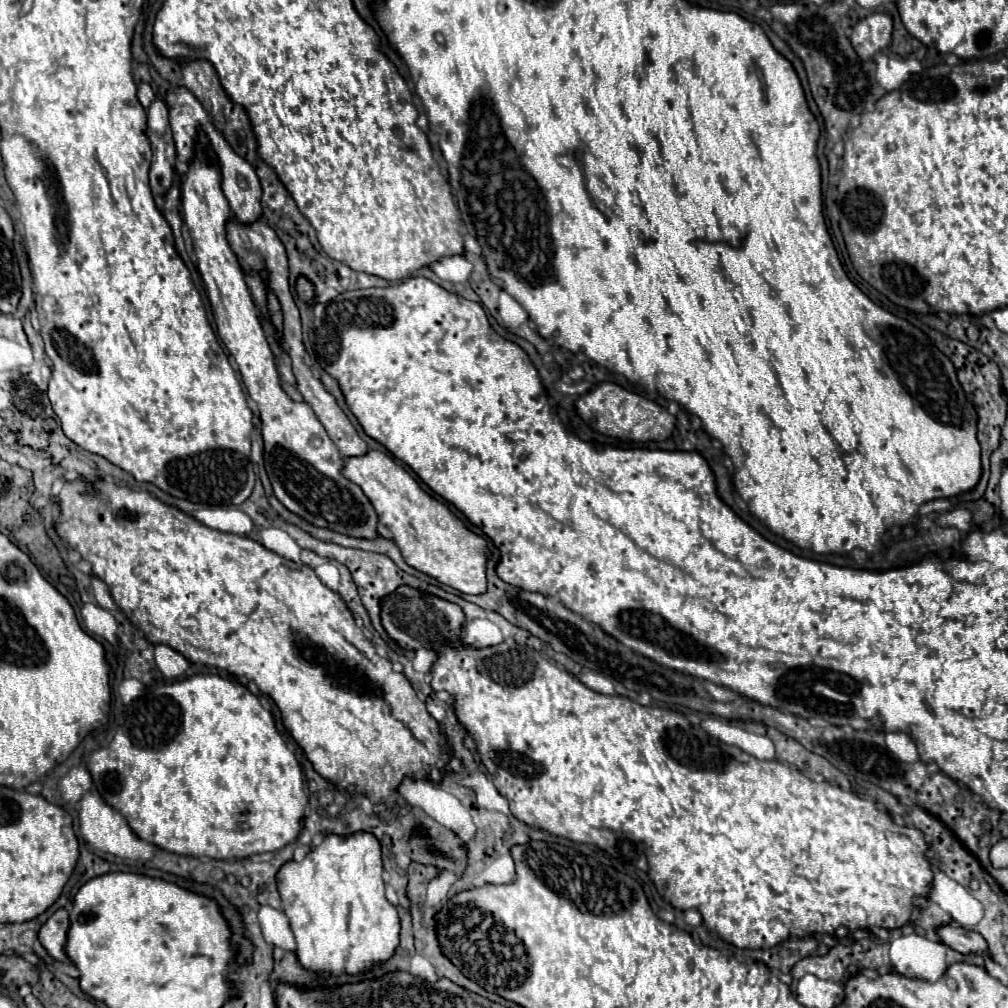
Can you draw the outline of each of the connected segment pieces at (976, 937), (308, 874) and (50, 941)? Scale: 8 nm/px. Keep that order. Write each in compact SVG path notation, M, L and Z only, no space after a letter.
M951 920L949 924L943 924L937 928L937 936L941 938L943 944L947 944L949 948L957 950L957 952L985 952L987 954L987 942L981 934L973 932L973 930L965 930L963 926L959 926L955 920Z
M355 832L349 836L325 834L319 846L301 860L285 862L277 872L277 888L283 902L283 912L289 918L297 942L299 962L321 974L357 974L377 962L389 960L399 944L399 916L393 904L385 898L385 884L381 878L381 844L369 832Z
M59 908L39 930L39 942L49 952L49 956L69 962L65 954L65 942L67 942L67 928L69 928L69 914L65 908Z

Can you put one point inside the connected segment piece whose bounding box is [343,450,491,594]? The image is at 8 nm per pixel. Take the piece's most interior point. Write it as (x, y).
(432, 539)

